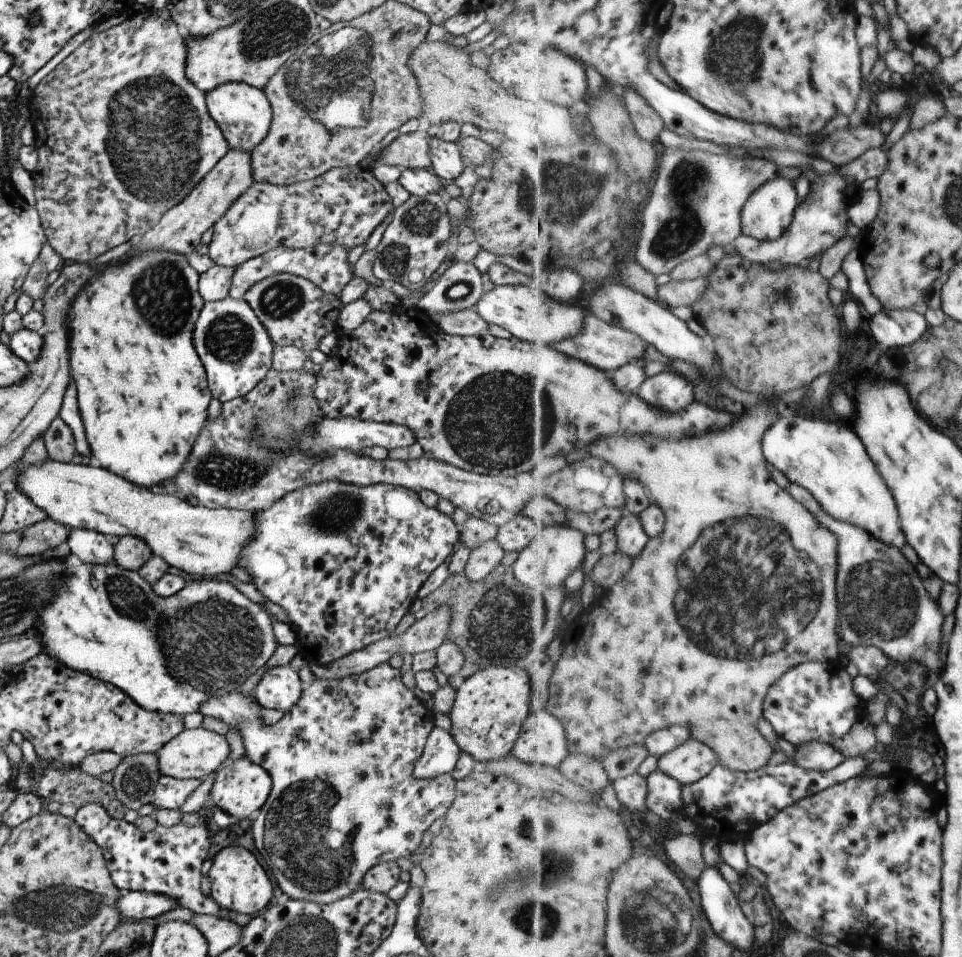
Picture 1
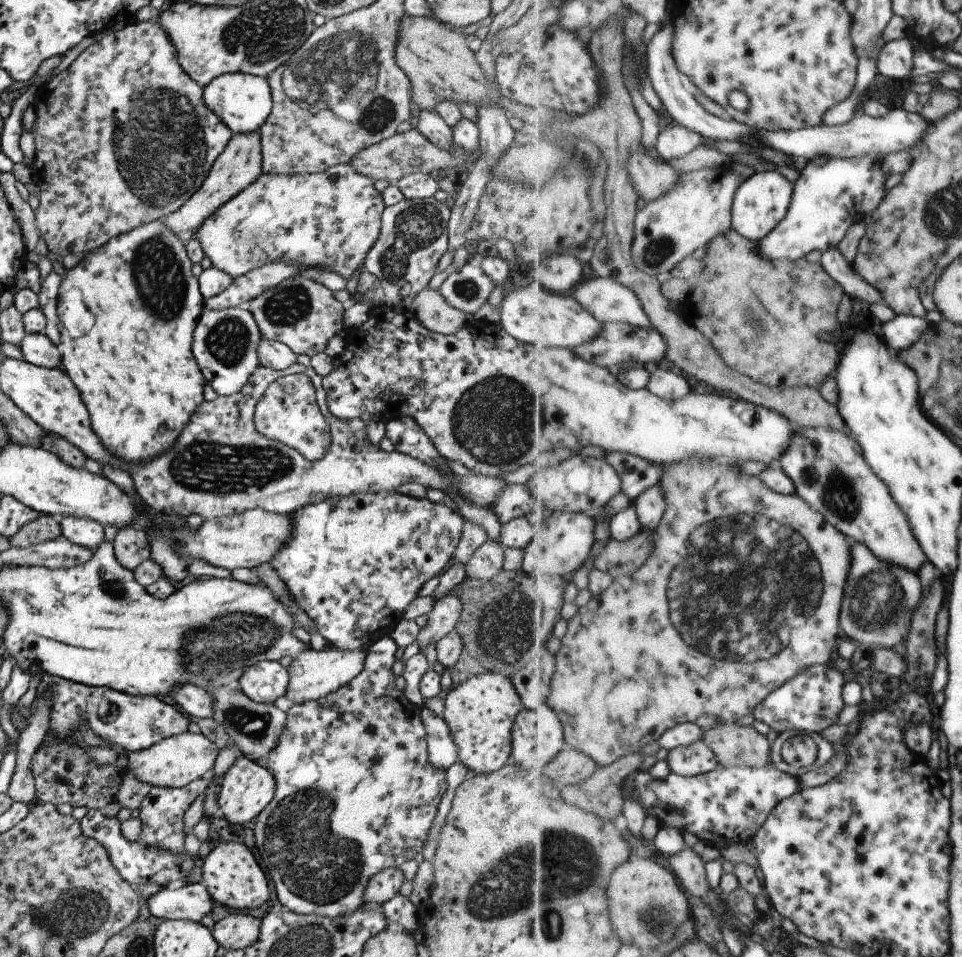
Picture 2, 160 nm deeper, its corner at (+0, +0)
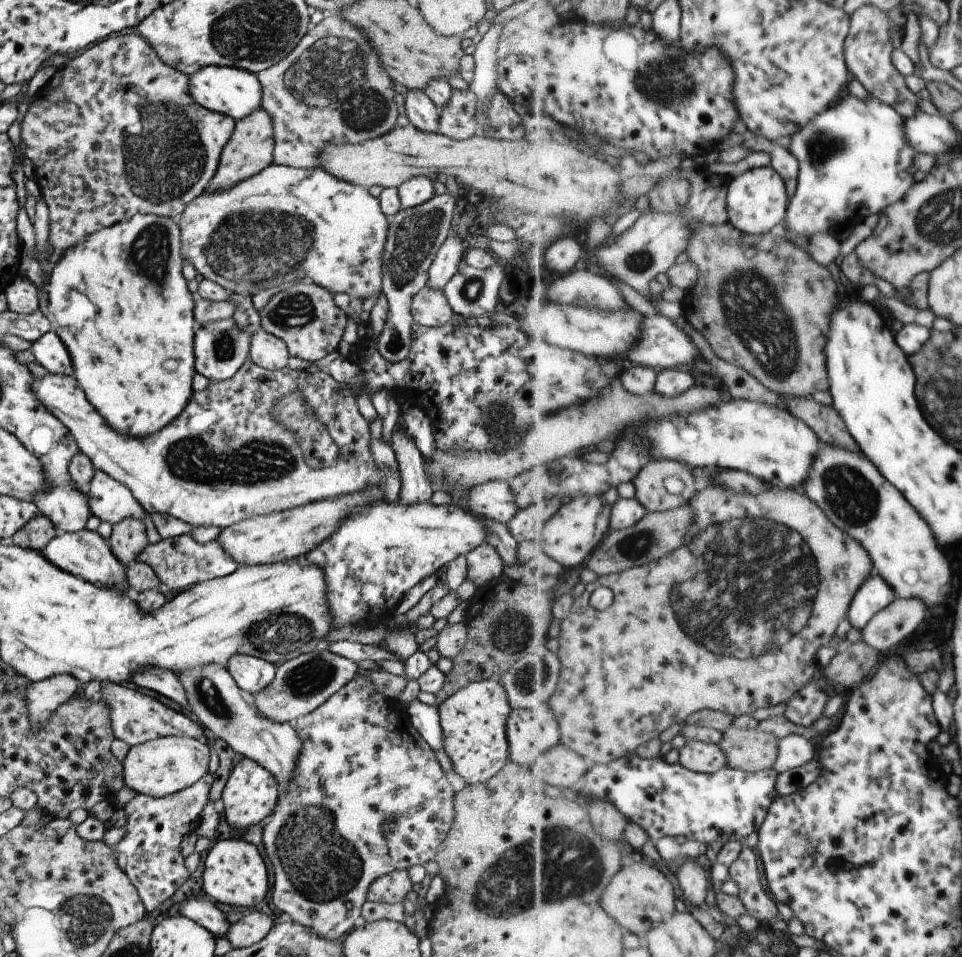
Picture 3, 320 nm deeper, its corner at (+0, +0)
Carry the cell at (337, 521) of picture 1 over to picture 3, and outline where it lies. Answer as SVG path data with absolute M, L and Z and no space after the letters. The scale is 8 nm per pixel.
M379 500L346 517L321 544L295 560L301 565L317 565L322 568L332 629L357 625L371 628L382 620L387 622L393 618L397 603L417 582L430 574L437 574L454 558L465 557L470 550L483 544L487 544L485 525L469 511L461 510L455 504L432 505L427 502L402 505Z

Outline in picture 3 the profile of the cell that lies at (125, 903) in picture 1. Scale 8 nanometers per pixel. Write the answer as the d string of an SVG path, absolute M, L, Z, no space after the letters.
M207 897L191 898L183 900L172 907L171 913L186 916L210 932L214 938L226 936L230 923L225 919L226 915L219 911L213 901Z

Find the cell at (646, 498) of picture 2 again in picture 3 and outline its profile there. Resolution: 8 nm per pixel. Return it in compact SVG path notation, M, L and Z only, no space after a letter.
M653 459L640 470L634 483L636 484L636 497L646 506L649 513L668 511L689 503L699 492L700 484L695 480L691 466L673 459Z

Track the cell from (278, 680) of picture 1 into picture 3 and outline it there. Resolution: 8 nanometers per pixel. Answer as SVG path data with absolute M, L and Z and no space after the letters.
M232 654L225 668L233 682L252 695L262 691L273 680L275 669L270 662L248 654Z

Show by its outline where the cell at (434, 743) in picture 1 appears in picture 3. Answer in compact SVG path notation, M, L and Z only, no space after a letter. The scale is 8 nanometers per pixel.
M415 699L406 705L405 711L409 717L410 726L418 732L429 748L433 752L442 748L443 732L436 707Z

